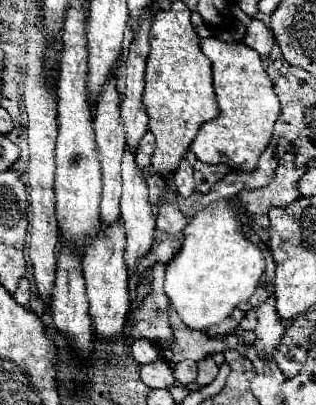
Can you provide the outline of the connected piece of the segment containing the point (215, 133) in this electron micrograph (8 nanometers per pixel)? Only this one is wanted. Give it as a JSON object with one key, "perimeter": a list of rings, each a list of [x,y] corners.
{"perimeter":[[[207,37],[201,41],[201,49],[211,59],[219,117],[201,125],[195,141],[191,143],[191,151],[203,163],[227,163],[233,169],[251,171],[267,147],[273,123],[279,115],[281,103],[273,89],[273,81],[267,75],[259,53],[245,43],[225,43],[221,39]]]}

